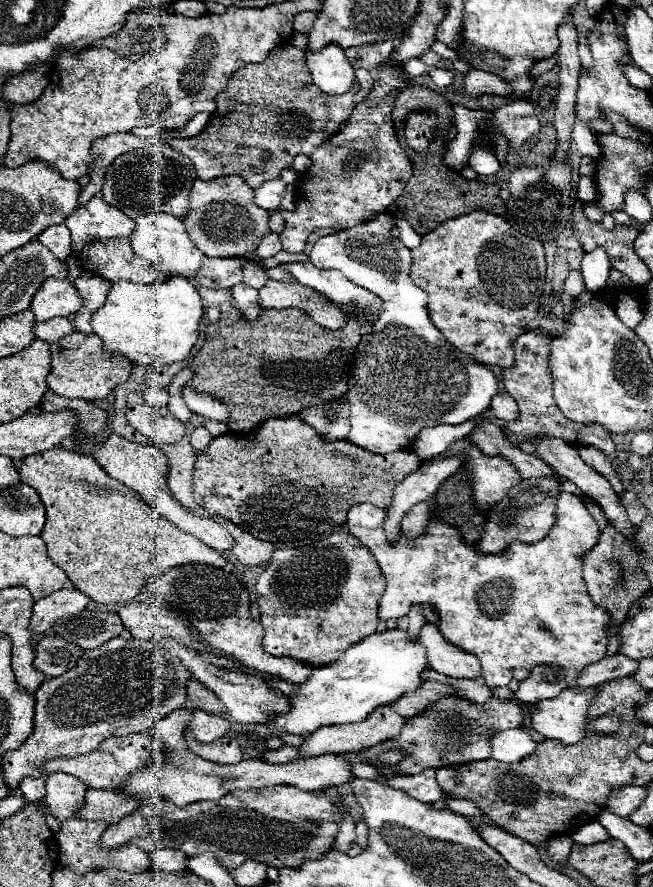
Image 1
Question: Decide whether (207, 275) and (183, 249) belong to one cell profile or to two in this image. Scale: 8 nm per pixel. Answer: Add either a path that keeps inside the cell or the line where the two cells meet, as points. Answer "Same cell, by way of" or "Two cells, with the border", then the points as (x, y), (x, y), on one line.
Two cells, with the border (191, 279), (195, 277), (196, 272), (200, 269), (200, 266), (202, 265), (203, 259), (205, 257)

